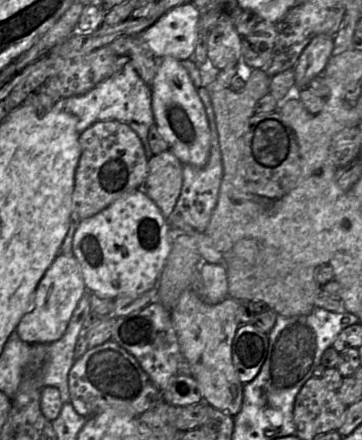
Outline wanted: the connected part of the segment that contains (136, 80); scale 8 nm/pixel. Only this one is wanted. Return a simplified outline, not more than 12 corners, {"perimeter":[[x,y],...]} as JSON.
{"perimeter":[[130,62],[88,92],[59,101],[79,133],[127,124],[148,143],[151,89]]}

